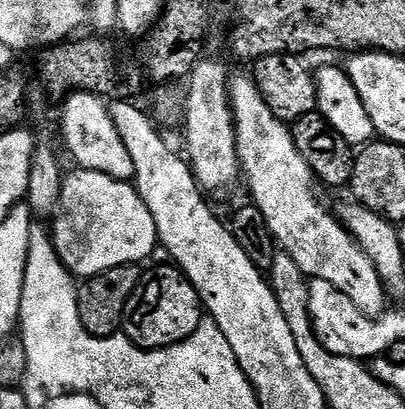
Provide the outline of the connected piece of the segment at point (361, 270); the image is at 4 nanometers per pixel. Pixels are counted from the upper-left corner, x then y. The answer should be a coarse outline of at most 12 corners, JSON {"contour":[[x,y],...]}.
{"contour":[[230,81],[239,166],[276,245],[366,316],[389,293],[315,197],[290,127]]}

